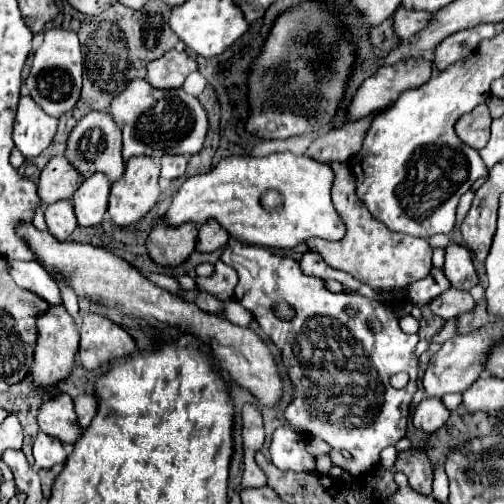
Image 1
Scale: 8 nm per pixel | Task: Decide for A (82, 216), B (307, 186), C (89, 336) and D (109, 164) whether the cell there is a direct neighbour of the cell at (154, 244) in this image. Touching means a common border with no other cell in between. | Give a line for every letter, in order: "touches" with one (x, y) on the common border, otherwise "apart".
A: apart
B: touches (178, 226)
C: apart
D: apart

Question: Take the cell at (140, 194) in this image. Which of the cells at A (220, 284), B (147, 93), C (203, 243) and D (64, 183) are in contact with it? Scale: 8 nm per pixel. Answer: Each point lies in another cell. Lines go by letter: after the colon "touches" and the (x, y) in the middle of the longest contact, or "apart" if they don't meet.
A: apart
B: touches (143, 155)
C: apart
D: apart

